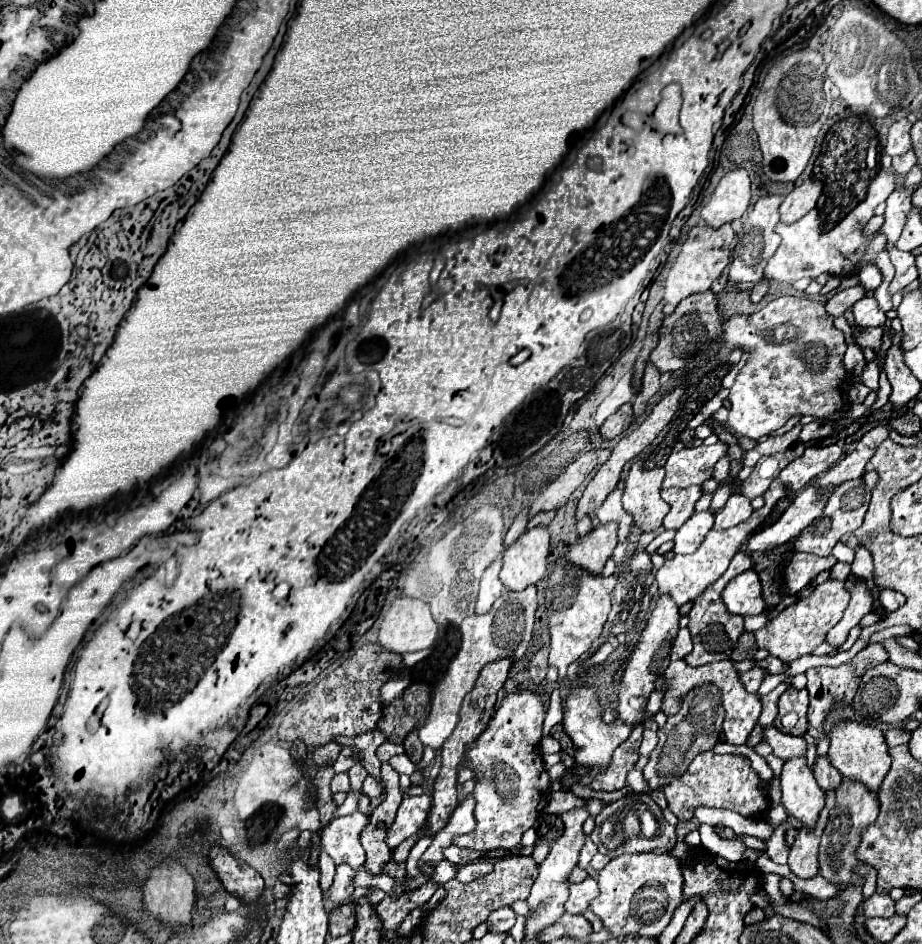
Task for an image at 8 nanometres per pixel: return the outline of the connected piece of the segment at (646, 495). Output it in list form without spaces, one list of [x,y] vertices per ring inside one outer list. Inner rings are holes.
[[[645,456],[631,466],[631,472],[625,480],[623,506],[633,516],[637,528],[651,532],[663,524],[663,518],[669,512],[669,504],[659,496],[665,476],[663,468],[647,470],[643,468],[643,462]]]

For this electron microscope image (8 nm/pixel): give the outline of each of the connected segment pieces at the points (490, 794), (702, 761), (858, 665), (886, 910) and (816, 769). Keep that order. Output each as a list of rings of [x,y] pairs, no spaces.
[[[511,692],[497,702],[489,726],[469,744],[463,758],[463,764],[473,770],[475,778],[473,814],[477,826],[473,832],[457,836],[457,840],[453,840],[455,846],[473,848],[479,852],[511,850],[521,842],[523,832],[535,824],[549,800],[549,774],[539,754],[543,718],[543,696],[537,692]]]
[[[703,752],[699,754],[689,770],[681,776],[675,778],[669,786],[663,788],[667,796],[667,806],[669,810],[679,818],[679,820],[691,820],[695,808],[699,806],[711,806],[711,808],[729,808],[739,812],[745,818],[765,818],[769,812],[769,796],[765,790],[759,788],[759,776],[751,768],[751,762],[741,756],[733,754],[715,754],[715,752]]]
[[[882,643],[869,644],[863,648],[853,660],[841,664],[841,666],[821,666],[821,668],[811,668],[805,672],[807,676],[807,692],[809,692],[809,712],[807,712],[807,720],[811,726],[821,728],[823,720],[829,712],[829,708],[833,706],[835,700],[845,700],[851,702],[857,688],[859,688],[859,676],[863,676],[863,672],[873,668],[879,664],[888,661],[888,654]]]
[[[873,894],[871,898],[863,900],[863,914],[865,918],[889,918],[895,914],[895,902],[889,894]]]
[[[817,756],[815,766],[813,766],[813,774],[815,774],[817,784],[819,784],[823,790],[835,790],[835,788],[841,784],[841,778],[843,778],[843,776],[829,764],[829,758],[827,758],[827,756]]]

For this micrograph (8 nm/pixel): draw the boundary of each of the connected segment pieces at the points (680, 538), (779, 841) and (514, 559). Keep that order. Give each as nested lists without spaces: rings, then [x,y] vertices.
[[[695,512],[675,534],[673,542],[675,554],[691,554],[699,548],[705,534],[713,528],[713,514],[707,512]]]
[[[787,816],[787,820],[775,828],[773,836],[767,840],[767,856],[777,864],[787,864],[787,844],[785,844],[785,832],[789,828],[801,828],[801,820],[795,816]]]
[[[535,526],[525,530],[503,554],[503,568],[501,568],[501,582],[507,590],[525,590],[529,584],[537,584],[547,570],[547,556],[549,556],[549,530],[545,526]]]

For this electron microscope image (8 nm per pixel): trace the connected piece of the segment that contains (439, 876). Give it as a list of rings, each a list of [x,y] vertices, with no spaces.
[[[442,860],[435,869],[432,880],[443,886],[446,882],[455,877],[457,870],[457,865],[451,864],[451,862],[447,862],[447,860]]]

